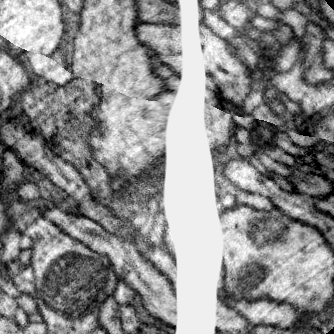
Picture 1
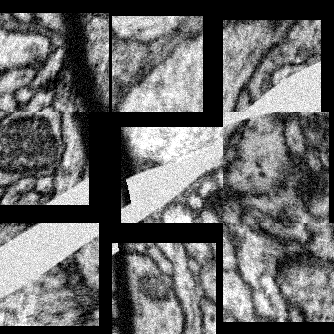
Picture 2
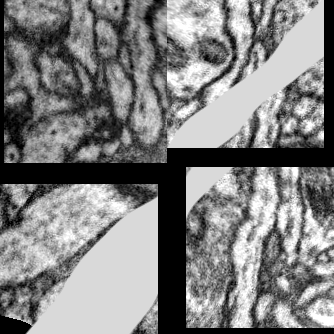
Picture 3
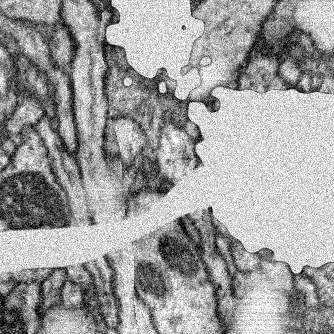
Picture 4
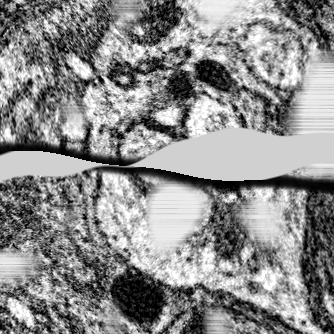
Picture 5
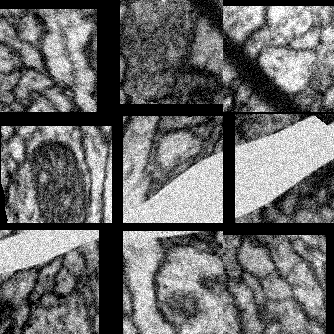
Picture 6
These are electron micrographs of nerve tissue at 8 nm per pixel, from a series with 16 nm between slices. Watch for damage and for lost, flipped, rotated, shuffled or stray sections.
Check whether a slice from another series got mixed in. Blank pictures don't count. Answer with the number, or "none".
5

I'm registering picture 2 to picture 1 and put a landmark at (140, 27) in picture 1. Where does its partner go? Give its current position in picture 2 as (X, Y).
(242, 92)

